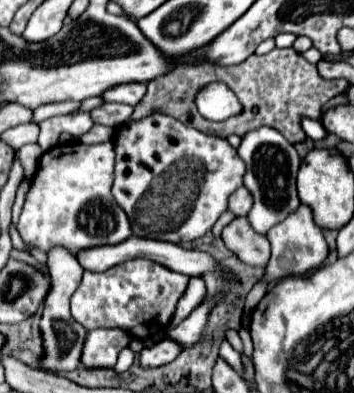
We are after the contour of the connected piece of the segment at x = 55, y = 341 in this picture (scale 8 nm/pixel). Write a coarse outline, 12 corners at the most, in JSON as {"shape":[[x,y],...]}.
{"shape":[[65,247],[47,253],[53,285],[41,323],[41,367],[79,367],[87,331],[71,319],[69,299],[83,267]]}

